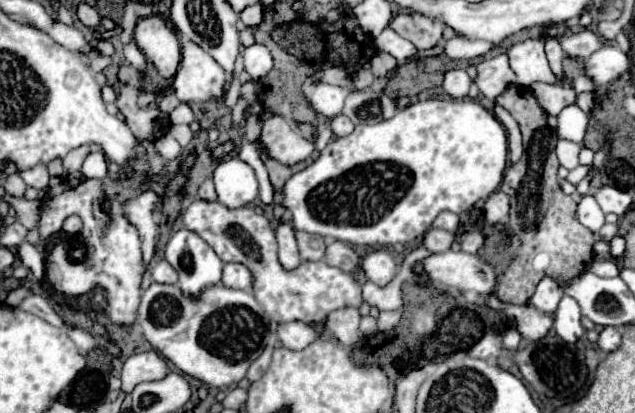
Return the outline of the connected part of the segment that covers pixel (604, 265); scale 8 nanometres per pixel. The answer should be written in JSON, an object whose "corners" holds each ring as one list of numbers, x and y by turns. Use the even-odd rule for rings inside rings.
{"corners":[[601,259,601,261,593,261,589,267,591,273,599,275,599,277,617,277,619,275,619,267,615,265,615,261,611,259]]}

